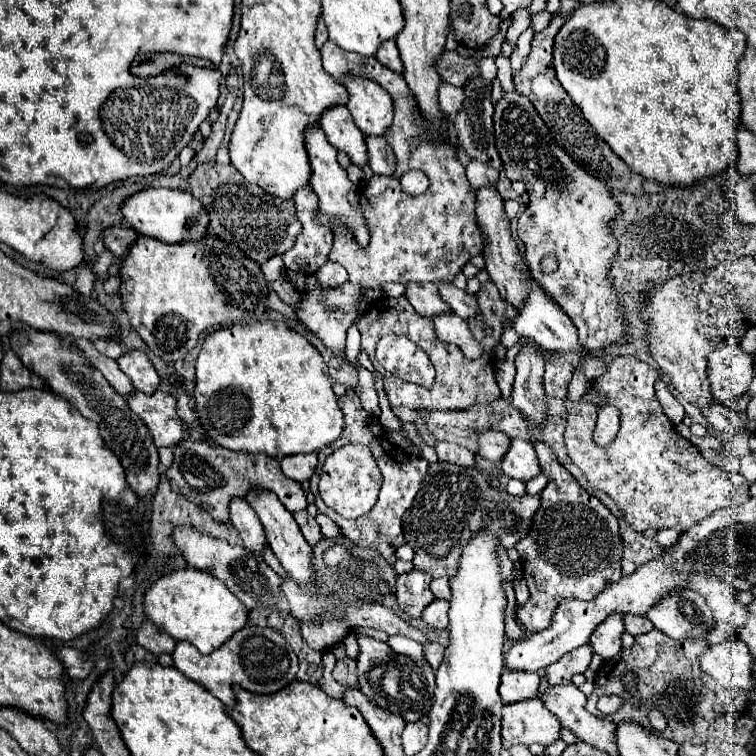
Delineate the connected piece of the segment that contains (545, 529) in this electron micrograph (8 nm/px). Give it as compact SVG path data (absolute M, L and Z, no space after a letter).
M535 441L533 447L549 483L541 493L541 509L533 517L531 533L515 545L521 555L523 579L531 591L531 599L517 609L517 619L529 633L549 627L555 605L561 597L591 601L605 589L605 585L619 581L623 543L619 523L611 511L597 497L589 495L577 479L557 463L555 453L545 443Z

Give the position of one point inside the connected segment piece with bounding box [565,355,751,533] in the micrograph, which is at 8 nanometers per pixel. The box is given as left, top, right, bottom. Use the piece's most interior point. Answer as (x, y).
(658, 479)

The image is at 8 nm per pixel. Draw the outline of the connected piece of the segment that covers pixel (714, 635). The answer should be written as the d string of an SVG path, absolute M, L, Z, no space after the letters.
M715 625L715 629L707 635L709 645L719 645L725 643L731 635L735 635L735 629L731 625Z

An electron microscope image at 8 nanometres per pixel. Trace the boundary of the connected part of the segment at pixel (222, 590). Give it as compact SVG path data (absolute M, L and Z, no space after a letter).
M185 567L157 579L157 583L151 585L145 593L145 615L173 639L189 641L207 655L247 625L249 611L239 599L235 599L235 595L231 595L231 591L227 591L223 581L199 569Z

